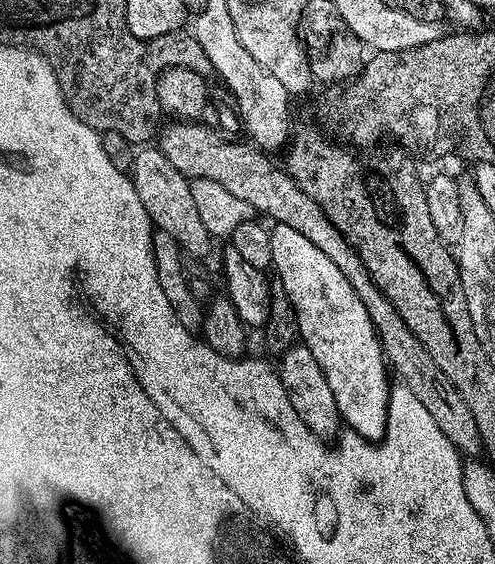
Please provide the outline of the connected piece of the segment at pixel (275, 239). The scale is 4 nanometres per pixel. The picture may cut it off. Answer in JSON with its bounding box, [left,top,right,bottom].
[269,224,391,440]

